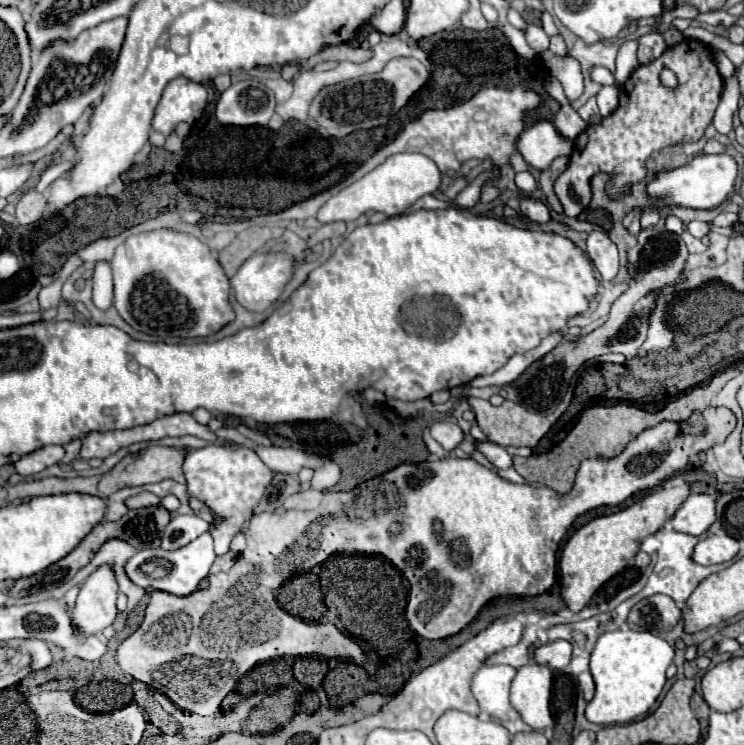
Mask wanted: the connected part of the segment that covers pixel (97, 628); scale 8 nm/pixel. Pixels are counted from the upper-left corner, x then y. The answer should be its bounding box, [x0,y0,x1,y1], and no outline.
[72,564,118,634]

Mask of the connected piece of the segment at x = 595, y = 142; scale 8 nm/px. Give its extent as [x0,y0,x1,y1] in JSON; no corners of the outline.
[554,38,724,218]

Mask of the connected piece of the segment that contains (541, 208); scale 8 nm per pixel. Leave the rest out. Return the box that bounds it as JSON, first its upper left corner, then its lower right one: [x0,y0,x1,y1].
[520,198,550,222]

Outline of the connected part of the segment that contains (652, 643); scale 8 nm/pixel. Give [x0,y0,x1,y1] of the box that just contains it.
[586,630,674,726]

